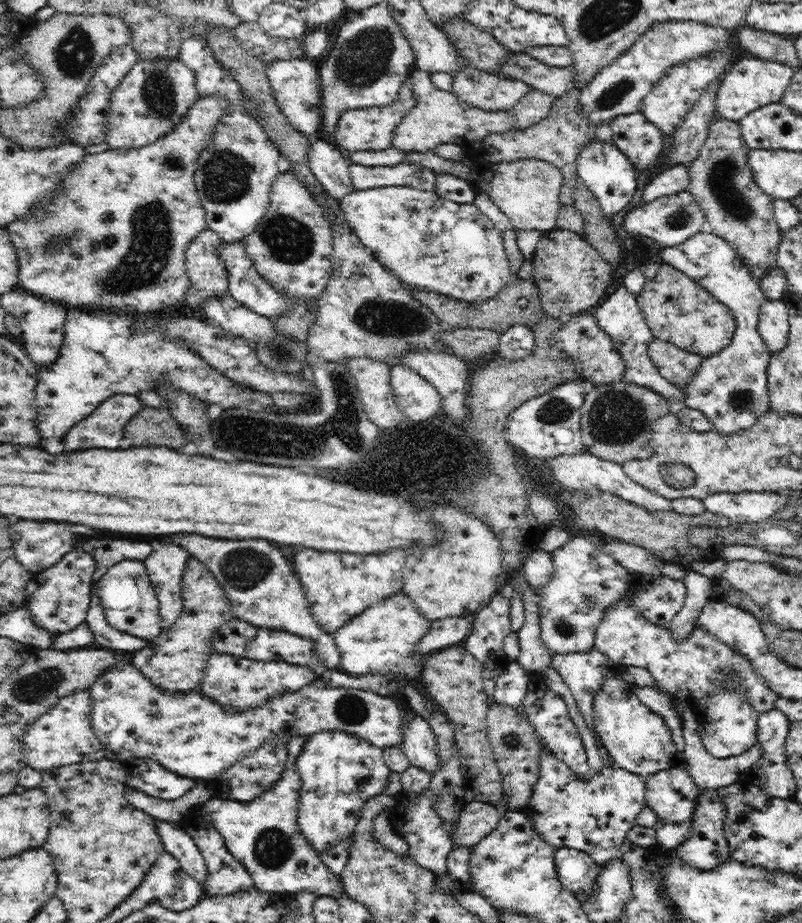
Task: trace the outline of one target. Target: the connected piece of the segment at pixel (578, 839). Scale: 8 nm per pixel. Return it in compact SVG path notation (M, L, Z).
M537 732L536 735L540 739L540 751L542 751L540 772L532 788L527 807L520 808L520 811L534 819L536 831L547 844L556 849L576 848L588 854L600 868L604 867L620 854L620 846L627 840L628 832L634 826L636 816L642 808L647 806L645 799L647 777L632 774L622 767L606 763L599 772L591 771L587 779L582 779L576 773L572 773L566 763L554 756Z

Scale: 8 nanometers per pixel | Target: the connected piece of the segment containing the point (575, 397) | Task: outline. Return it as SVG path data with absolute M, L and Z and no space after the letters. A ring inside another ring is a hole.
M574 376L571 382L564 382L555 390L529 399L510 414L506 426L507 442L514 448L521 448L530 458L538 457L543 460L582 452L586 449L581 434L581 408L585 398L584 384L580 378Z

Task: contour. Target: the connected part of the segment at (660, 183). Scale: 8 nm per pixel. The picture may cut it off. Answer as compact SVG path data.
M688 165L674 166L655 176L643 190L642 198L645 203L652 202L660 196L676 194L684 191L689 183L690 168Z

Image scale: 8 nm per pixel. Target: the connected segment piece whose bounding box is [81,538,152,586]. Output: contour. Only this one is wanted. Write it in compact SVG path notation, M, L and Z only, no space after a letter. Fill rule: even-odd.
M98 538L81 545L83 552L93 556L95 571L92 584L96 586L102 575L114 564L126 560L145 561L152 554L152 546L142 540L122 540L122 538Z

